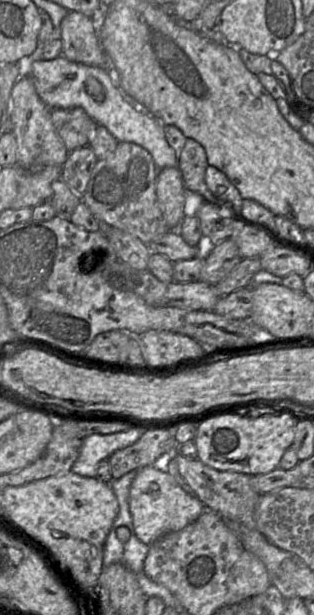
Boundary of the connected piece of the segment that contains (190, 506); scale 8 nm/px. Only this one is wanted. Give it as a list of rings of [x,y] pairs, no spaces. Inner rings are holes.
[[[146,466],[140,469],[130,486],[129,506],[137,538],[152,545],[162,536],[180,531],[196,521],[206,510],[205,505],[194,495],[187,493],[168,473]]]

